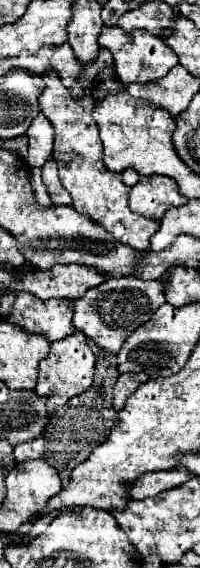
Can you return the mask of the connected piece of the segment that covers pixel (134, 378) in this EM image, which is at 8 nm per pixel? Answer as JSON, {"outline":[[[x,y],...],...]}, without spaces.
{"outline":[[[140,371],[140,373],[124,373],[118,377],[116,385],[114,385],[114,409],[120,411],[124,401],[142,385],[150,379],[147,373]]]}

